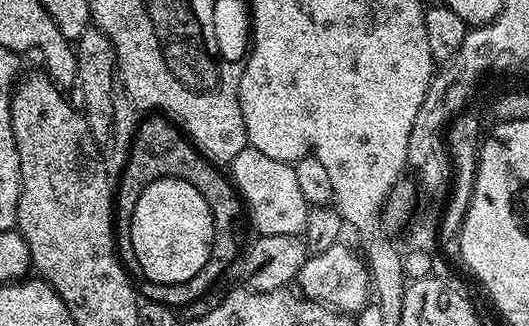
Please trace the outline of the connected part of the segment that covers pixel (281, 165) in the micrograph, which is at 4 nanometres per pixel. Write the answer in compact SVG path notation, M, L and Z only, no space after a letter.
M251 146L244 148L238 158L230 165L230 179L240 194L243 207L246 209L246 220L252 223L253 233L269 236L270 234L290 234L303 237L307 228L310 205L306 194L302 194L298 183L298 174L295 167L287 160L270 158L262 154L262 150L254 150Z

